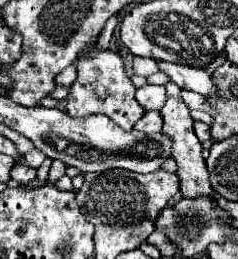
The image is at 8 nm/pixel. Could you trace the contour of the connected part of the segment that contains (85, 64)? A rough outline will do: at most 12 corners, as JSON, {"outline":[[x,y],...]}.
{"outline":[[116,53],[78,55],[66,113],[130,131],[144,109]]}

